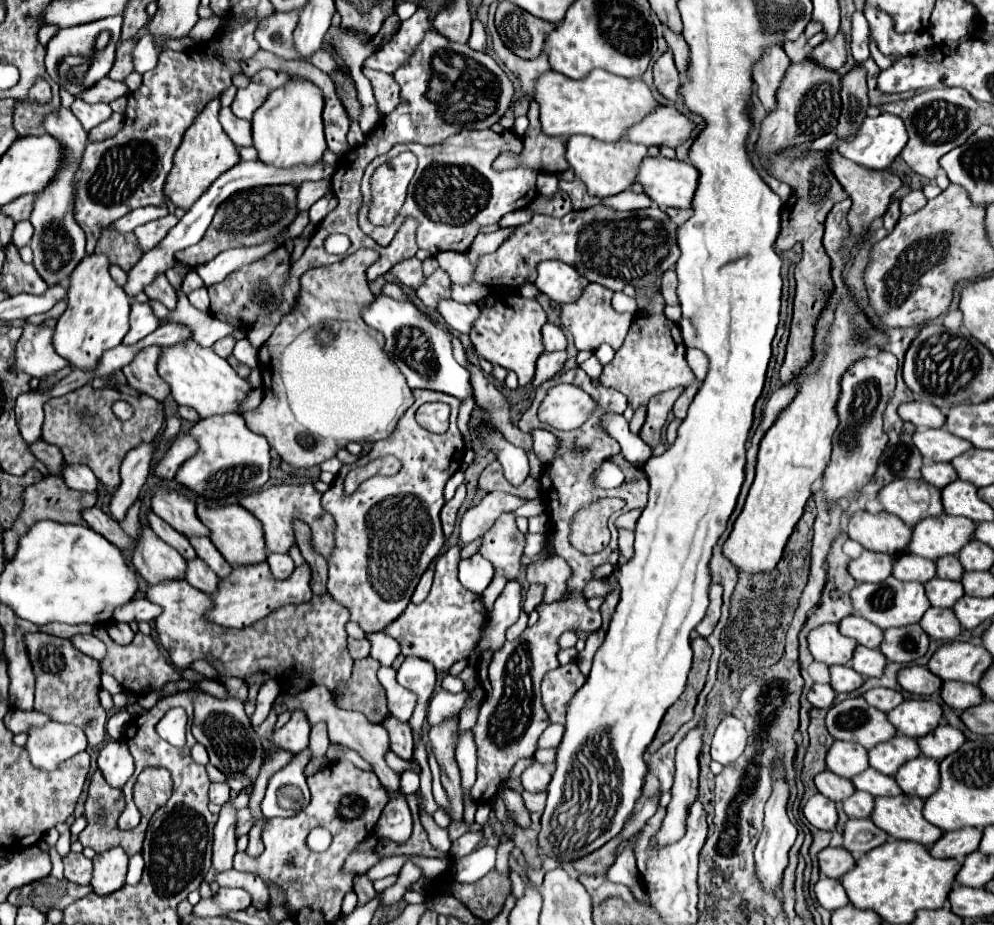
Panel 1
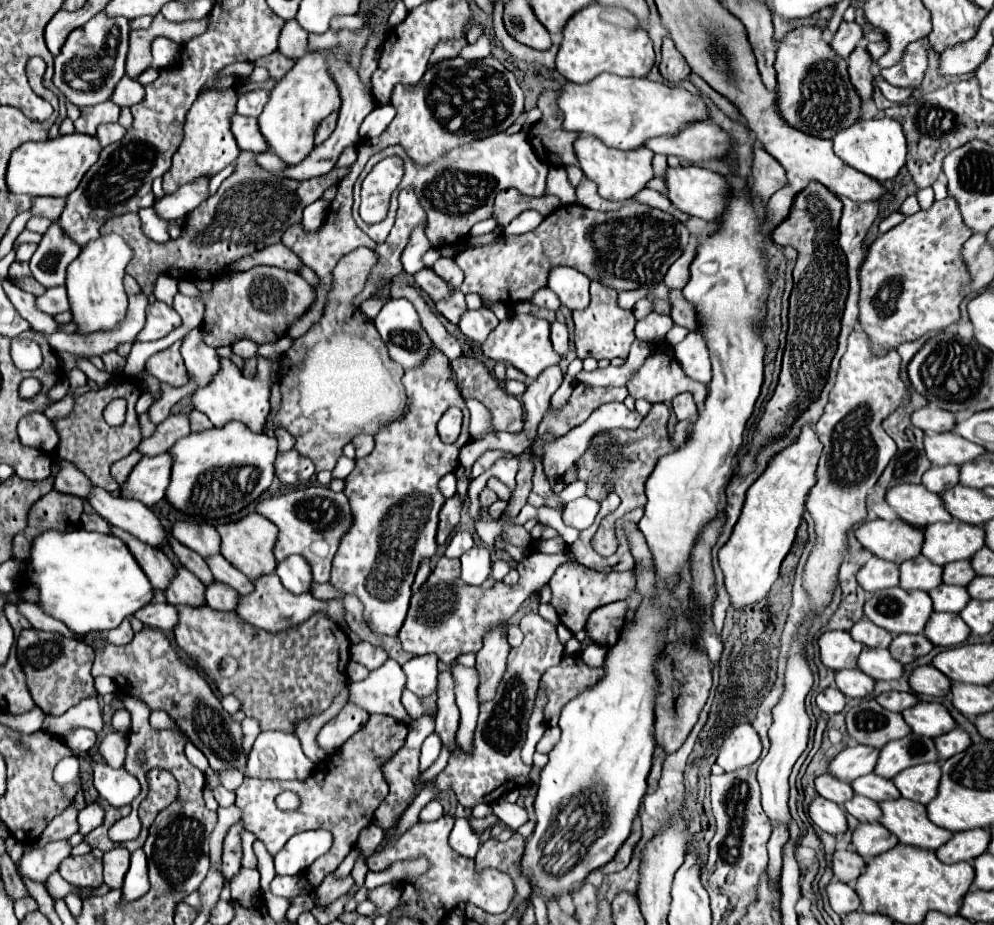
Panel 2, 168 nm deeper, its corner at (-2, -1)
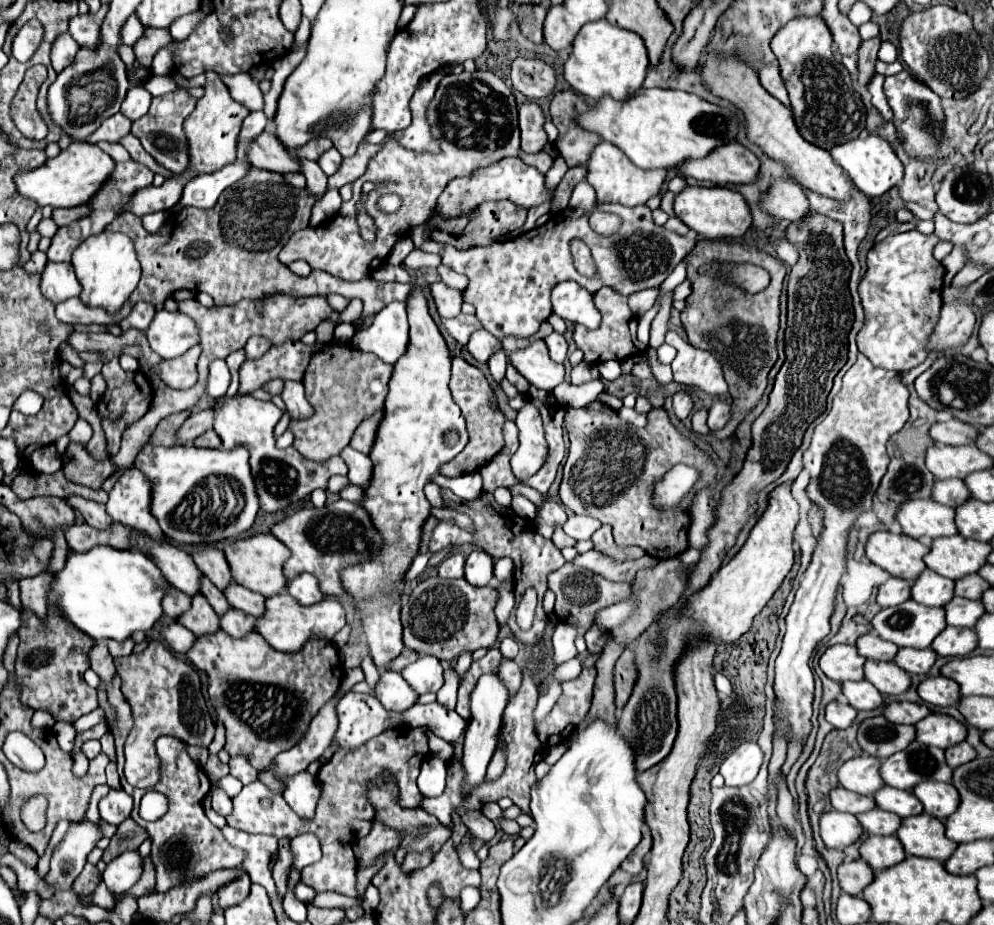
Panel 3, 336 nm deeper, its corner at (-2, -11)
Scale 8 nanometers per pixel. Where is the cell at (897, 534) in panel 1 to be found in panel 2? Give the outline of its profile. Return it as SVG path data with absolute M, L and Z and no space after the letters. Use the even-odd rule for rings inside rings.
M872 520L856 530L858 542L878 558L902 564L920 554L924 532L902 520Z

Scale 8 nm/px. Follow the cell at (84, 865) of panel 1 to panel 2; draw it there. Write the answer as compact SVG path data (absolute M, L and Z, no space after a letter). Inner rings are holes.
M92 854L66 858L60 864L58 872L66 882L70 882L74 886L82 886L82 888L102 886L102 860Z

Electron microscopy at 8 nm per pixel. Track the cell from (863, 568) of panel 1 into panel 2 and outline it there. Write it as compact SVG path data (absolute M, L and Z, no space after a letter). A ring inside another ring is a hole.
M870 558L858 572L858 584L866 592L878 592L890 586L898 586L898 564L882 560L882 558Z

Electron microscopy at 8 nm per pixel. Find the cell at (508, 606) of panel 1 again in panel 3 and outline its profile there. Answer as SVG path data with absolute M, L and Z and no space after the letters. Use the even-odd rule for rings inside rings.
M482 674L470 694L470 722L466 728L466 740L464 740L464 756L462 764L466 768L466 792L474 786L478 786L486 778L486 768L490 764L490 758L496 750L496 734L498 724L502 720L502 712L508 704L508 688L504 680L498 674Z

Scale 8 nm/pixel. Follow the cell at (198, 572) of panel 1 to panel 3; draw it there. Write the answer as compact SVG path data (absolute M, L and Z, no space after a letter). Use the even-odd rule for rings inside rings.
M230 608L220 616L220 628L230 636L244 636L246 632L254 630L254 624L256 624L256 618L248 616L238 608Z

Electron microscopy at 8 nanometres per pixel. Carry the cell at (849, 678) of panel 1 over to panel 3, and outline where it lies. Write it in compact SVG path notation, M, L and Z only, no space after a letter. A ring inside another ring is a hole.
M868 680L844 682L842 684L842 694L846 696L848 704L856 710L874 710L882 704L880 692Z

